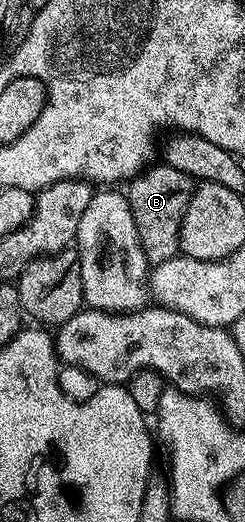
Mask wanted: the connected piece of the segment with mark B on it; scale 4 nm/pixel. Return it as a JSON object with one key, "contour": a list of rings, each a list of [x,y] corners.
{"contour":[[[163,164],[149,165],[127,183],[126,197],[130,212],[134,216],[140,242],[144,246],[144,255],[152,266],[180,254],[180,229],[196,187],[197,183],[190,176],[186,176],[186,172],[178,172],[178,168]]]}

